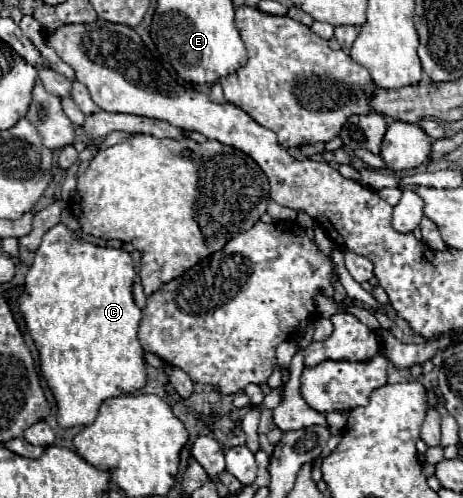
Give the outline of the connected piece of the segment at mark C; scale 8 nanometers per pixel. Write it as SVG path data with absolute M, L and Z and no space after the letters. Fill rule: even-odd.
M63 223L51 227L35 251L35 261L25 281L25 295L19 297L19 309L39 351L41 373L57 401L57 423L65 429L93 423L105 399L133 393L147 383L143 349L137 339L141 309L133 301L133 277L133 259L127 251L87 243Z

